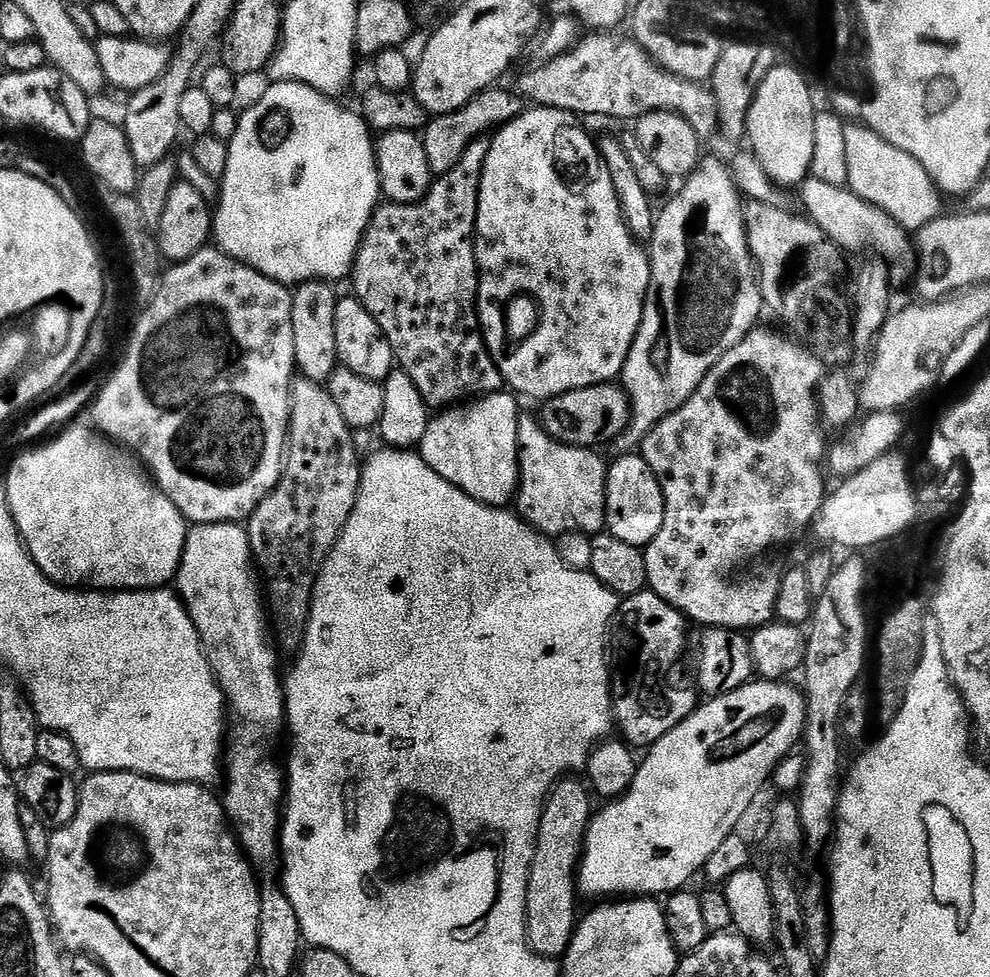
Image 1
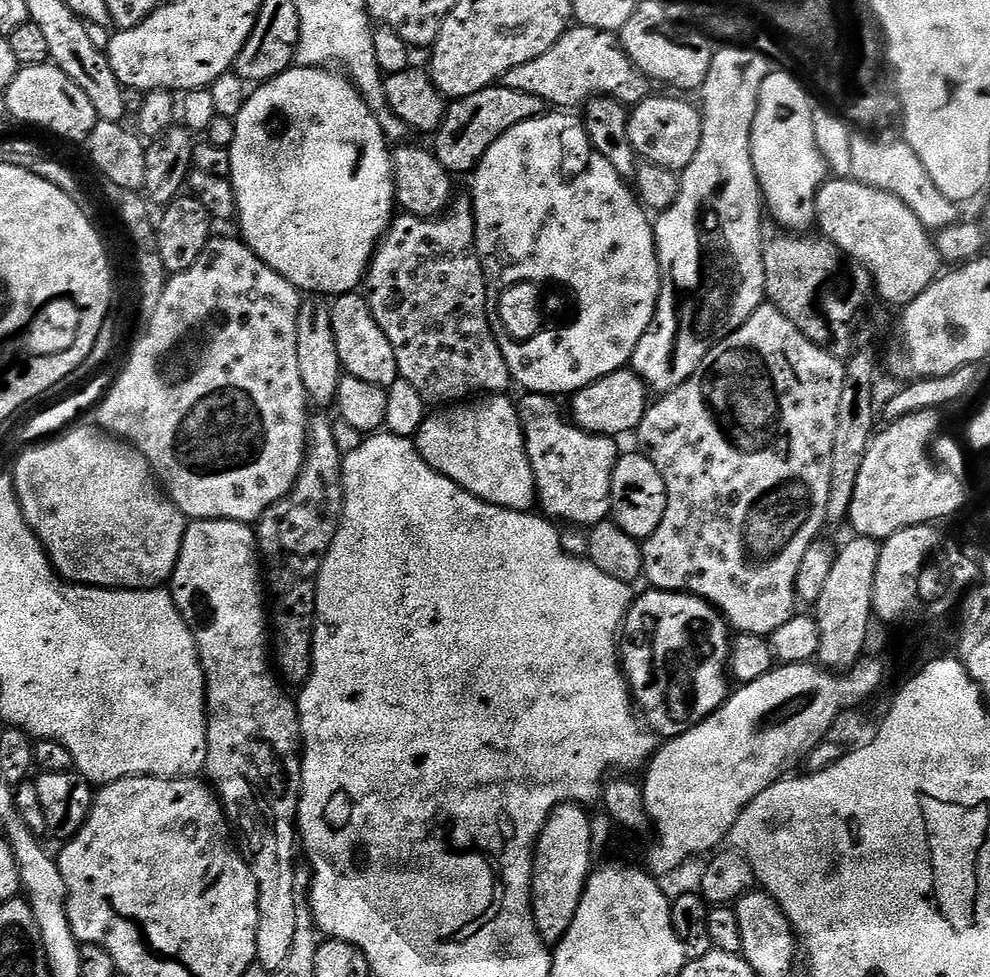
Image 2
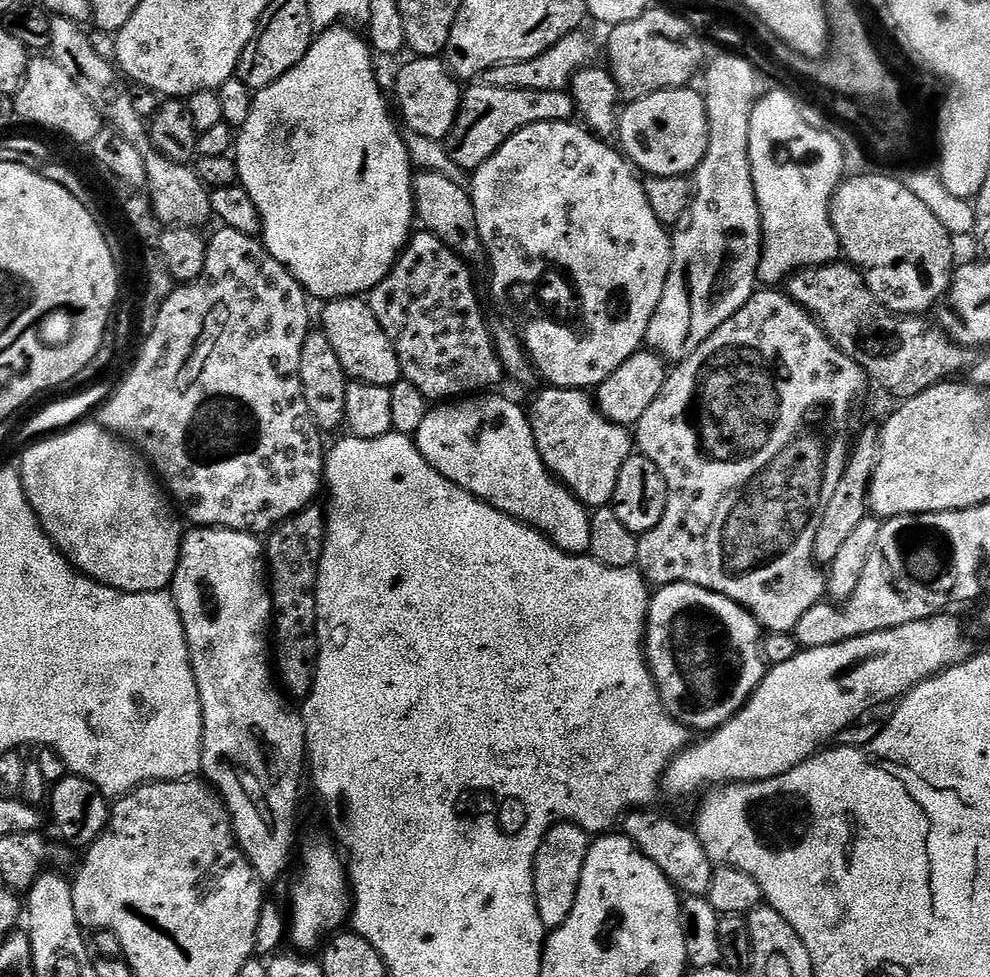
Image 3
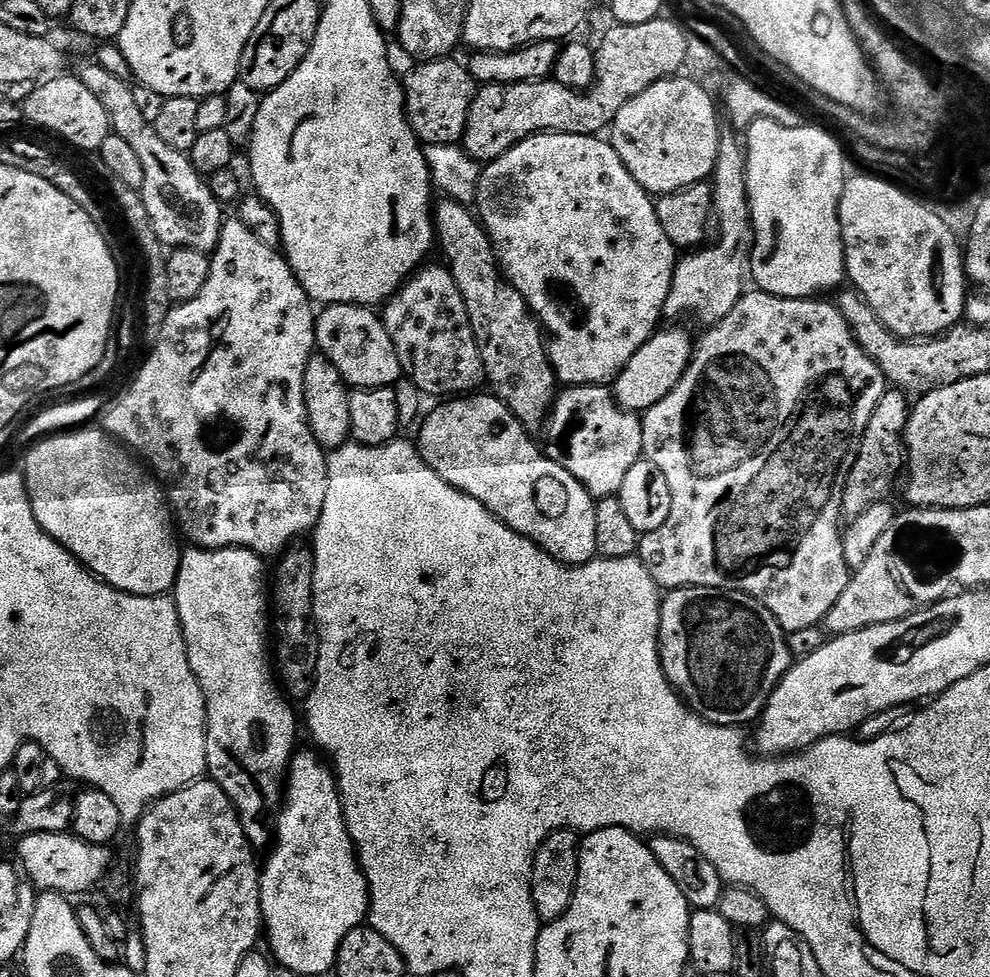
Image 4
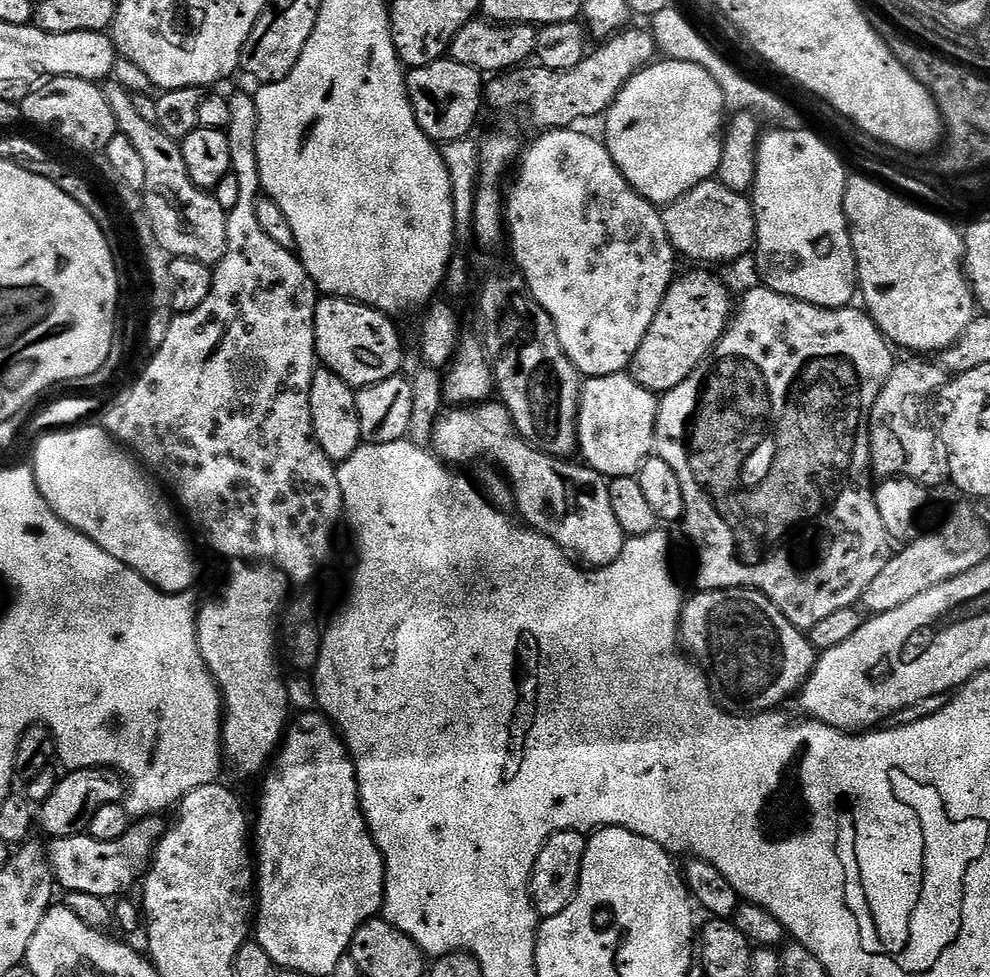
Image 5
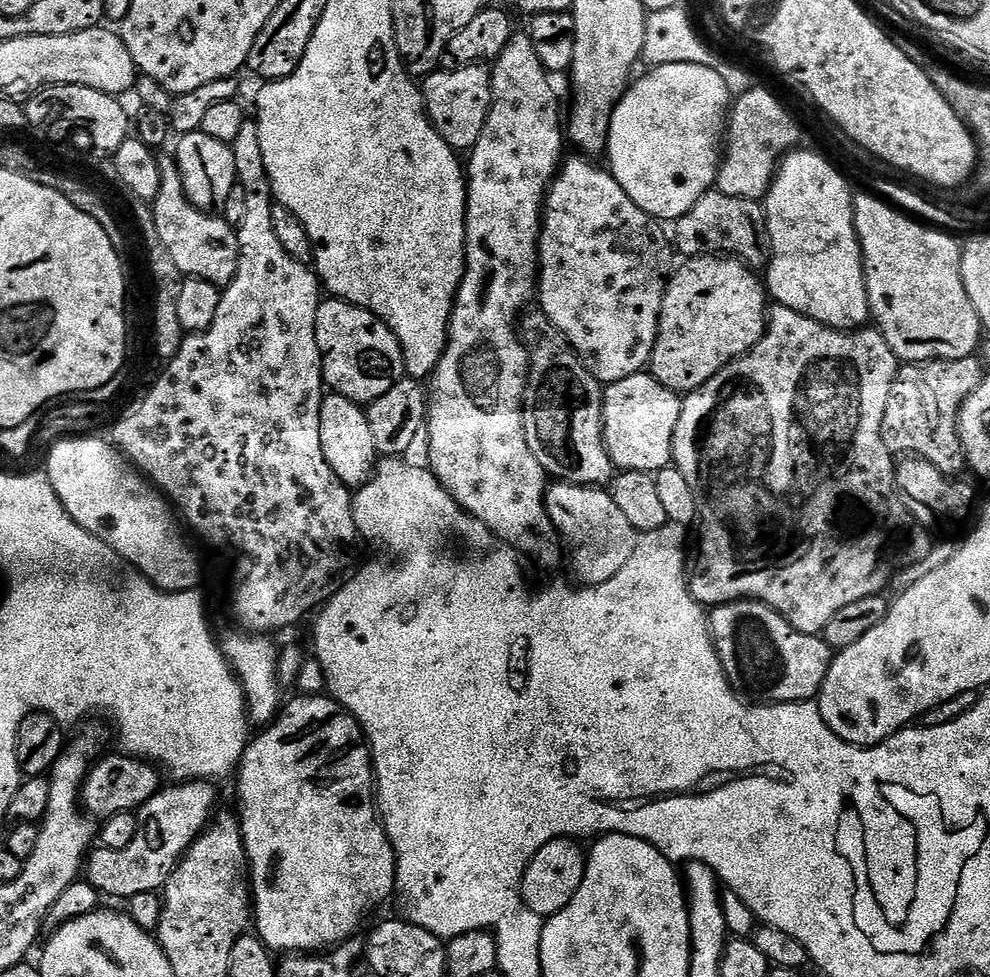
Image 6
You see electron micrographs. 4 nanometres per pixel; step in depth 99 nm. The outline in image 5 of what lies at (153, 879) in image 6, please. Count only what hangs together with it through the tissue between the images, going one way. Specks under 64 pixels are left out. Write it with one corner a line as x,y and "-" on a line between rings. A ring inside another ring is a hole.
163,815
137,819
128,827
128,832
114,842
98,842
87,834
53,839
52,848
47,849
47,854
55,883
59,887
61,884
65,893
94,894
105,898
123,897
127,893
124,891
135,884
137,887
138,881
147,873
156,846
166,831
164,819

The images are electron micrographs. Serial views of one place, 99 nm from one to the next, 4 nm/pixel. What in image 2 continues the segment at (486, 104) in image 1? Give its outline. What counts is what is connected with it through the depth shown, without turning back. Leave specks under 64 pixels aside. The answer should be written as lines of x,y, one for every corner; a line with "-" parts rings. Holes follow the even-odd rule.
507,86
484,88
478,94
464,96
445,111
442,126
434,134
438,162
442,162
444,169
453,174
471,173
479,166
484,151
502,134
506,134
506,130
536,116
543,116
545,112
546,105
537,96

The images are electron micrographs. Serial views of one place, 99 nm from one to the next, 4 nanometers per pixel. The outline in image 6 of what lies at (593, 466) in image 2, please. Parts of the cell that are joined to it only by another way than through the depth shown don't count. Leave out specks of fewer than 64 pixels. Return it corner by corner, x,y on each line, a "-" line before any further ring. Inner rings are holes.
647,371
622,378
604,388
604,441
613,465
626,472
661,472
672,464
674,426
681,397

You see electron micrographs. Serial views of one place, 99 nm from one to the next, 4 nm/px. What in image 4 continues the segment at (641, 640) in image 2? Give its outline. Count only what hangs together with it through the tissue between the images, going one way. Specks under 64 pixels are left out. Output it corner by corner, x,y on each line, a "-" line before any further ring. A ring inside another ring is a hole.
718,588
671,589
660,605
660,661
668,681
673,684
703,720
727,728
759,721
772,691
794,663
782,625
750,594

